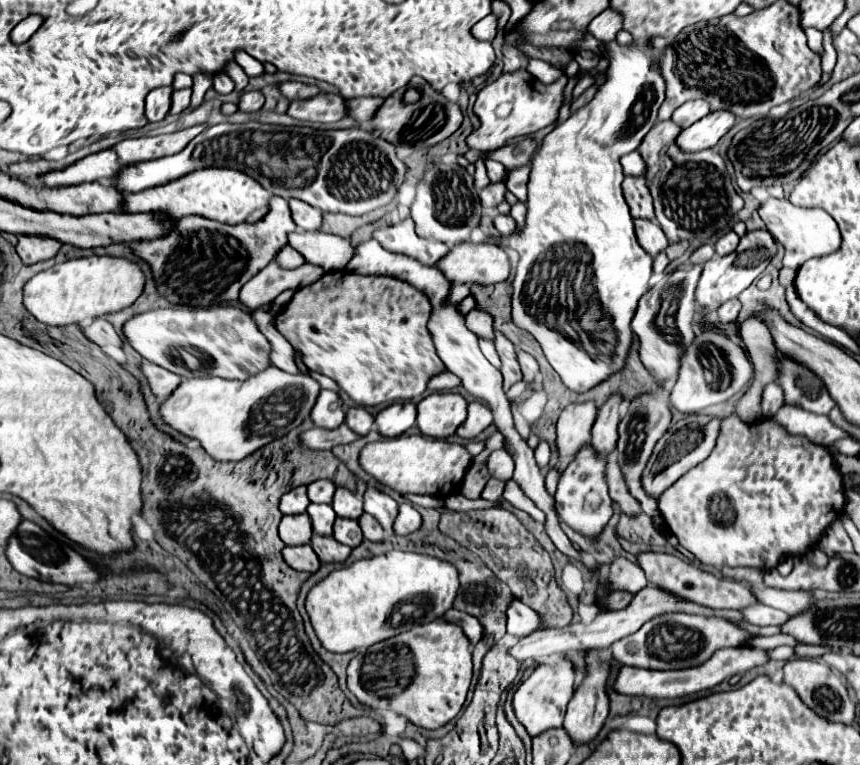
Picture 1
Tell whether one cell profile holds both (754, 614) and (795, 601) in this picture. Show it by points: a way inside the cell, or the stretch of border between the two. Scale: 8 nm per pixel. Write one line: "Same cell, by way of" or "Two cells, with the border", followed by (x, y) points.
Two cells, with the border (756, 602), (760, 604), (765, 604), (766, 606), (771, 606), (776, 610), (789, 614), (791, 617)

